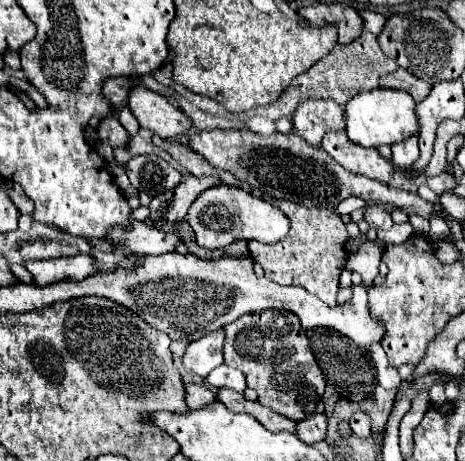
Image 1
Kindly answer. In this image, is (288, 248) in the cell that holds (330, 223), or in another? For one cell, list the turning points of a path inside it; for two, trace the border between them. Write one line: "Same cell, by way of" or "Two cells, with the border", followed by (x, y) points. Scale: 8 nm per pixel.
Same cell, by way of (311, 246)

